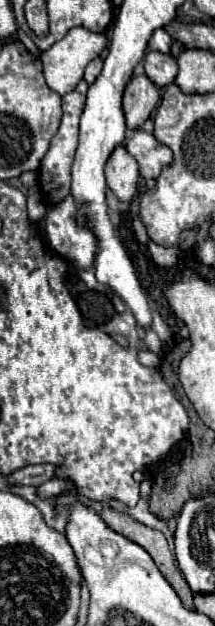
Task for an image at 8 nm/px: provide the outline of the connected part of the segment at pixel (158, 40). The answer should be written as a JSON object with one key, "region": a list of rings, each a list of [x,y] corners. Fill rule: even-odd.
{"region":[[[157,28],[149,40],[149,48],[151,50],[159,50],[159,52],[169,52],[171,46],[171,36],[165,32],[165,28]]]}

